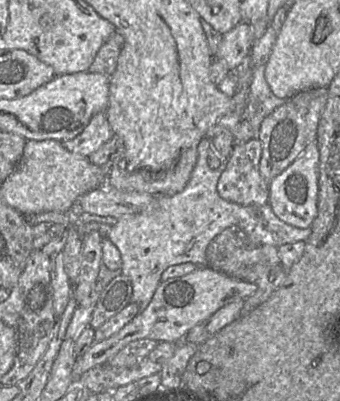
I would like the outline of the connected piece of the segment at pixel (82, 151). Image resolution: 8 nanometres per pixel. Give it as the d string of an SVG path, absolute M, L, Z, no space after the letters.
M105 111L95 114L85 129L75 138L63 142L64 147L84 157L89 157L97 151L104 143L108 142L114 132L108 122Z

